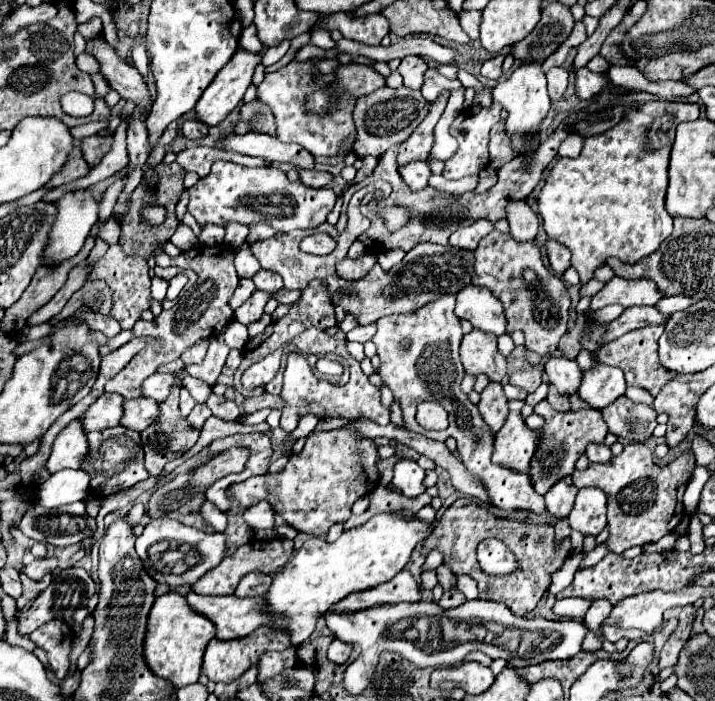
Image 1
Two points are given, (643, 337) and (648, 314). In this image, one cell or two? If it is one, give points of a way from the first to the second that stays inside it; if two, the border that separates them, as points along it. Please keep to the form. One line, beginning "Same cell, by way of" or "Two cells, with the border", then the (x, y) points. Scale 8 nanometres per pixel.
Two cells, with the border (602, 343), (617, 340), (621, 338), (621, 335), (648, 326), (648, 324), (665, 323)

